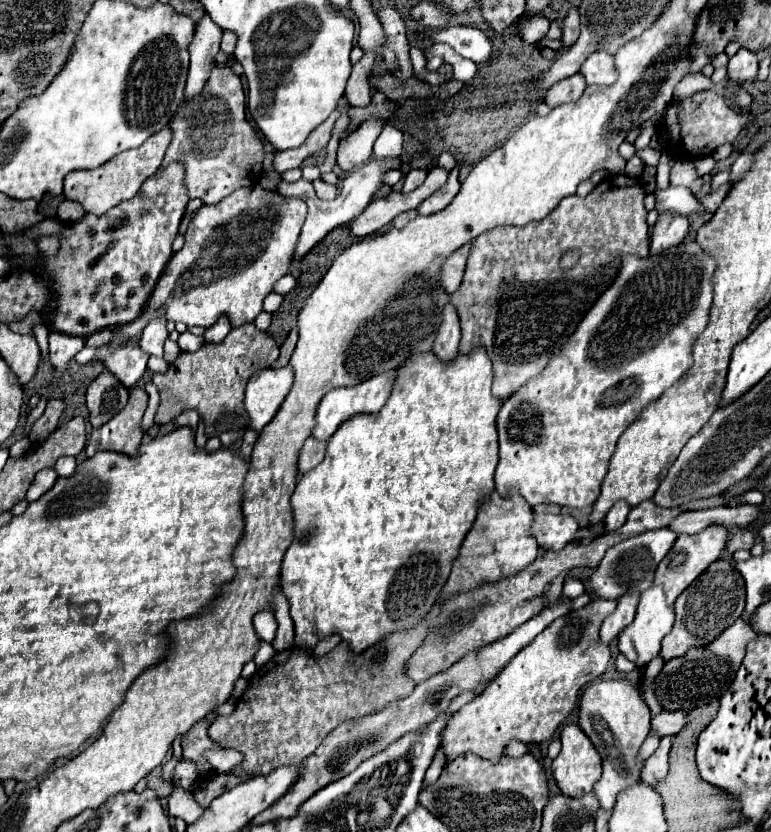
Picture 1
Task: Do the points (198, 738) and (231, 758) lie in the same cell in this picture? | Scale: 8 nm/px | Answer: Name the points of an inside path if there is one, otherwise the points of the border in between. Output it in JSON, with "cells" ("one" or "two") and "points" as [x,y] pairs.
{"cells":"two","points":[[213,773],[212,767],[208,763],[205,763],[205,761],[203,761],[203,753],[205,751],[208,751],[209,749],[220,749],[221,747]]}

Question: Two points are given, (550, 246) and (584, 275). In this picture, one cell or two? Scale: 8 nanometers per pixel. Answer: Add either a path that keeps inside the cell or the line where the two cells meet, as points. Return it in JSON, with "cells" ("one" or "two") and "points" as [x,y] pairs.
{"cells":"one","points":[[555,258],[556,267],[568,276]]}

